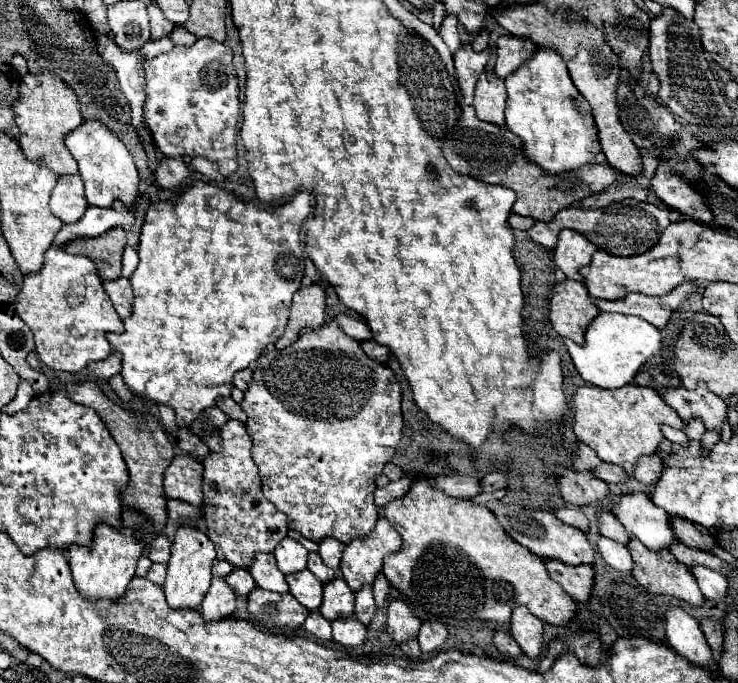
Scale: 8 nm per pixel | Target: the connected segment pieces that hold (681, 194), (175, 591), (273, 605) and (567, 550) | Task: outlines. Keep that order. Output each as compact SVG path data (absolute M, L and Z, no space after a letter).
M659 164L657 172L653 176L653 192L665 206L685 214L687 218L691 218L695 222L715 226L713 214L709 212L709 208L705 208L705 204L701 202L701 196L697 192L693 192L691 188L685 188L685 184L681 184L679 176L671 174L665 164Z
M181 526L177 530L175 540L171 544L171 560L167 564L167 580L163 584L167 604L173 610L181 610L181 608L197 610L199 608L201 600L205 598L205 592L209 592L209 586L211 586L213 560L215 560L215 546L203 532L199 532L191 526Z
M261 588L247 596L247 610L263 628L271 628L275 634L283 634L283 628L299 628L309 616L309 610L291 594L281 596Z
M503 504L503 506L495 508L493 514L497 516L497 520L501 522L501 526L505 528L505 532L513 540L517 540L521 546L529 548L531 552L535 552L541 558L561 560L563 564L569 564L569 566L593 564L595 548L591 546L591 542L587 540L587 536L581 530L577 530L577 528L567 526L565 522L561 522L555 514L543 512L543 510L527 510L527 508L517 506L517 504Z

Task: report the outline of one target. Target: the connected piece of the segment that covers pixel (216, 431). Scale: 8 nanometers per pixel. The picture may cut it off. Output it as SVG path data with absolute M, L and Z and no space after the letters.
M215 406L215 408L207 408L205 412L201 412L201 416L197 416L197 420L189 426L189 430L199 436L211 452L219 452L221 450L221 428L223 424L227 424L229 418Z

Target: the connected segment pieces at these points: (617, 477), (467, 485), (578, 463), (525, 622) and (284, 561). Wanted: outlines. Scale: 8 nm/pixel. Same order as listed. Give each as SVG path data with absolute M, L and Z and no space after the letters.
M601 464L595 476L601 478L603 482L615 482L615 484L625 484L629 480L629 474L623 468L611 466L611 464Z
M437 476L427 480L429 484L437 486L439 490L443 490L447 496L453 496L453 498L473 498L481 492L479 480L471 476Z
M579 444L577 448L577 456L573 458L573 470L577 472L595 472L595 468L601 464L601 460L595 456L595 452L585 446L585 444Z
M515 608L511 618L511 636L521 646L523 654L537 660L543 648L543 622L533 616L527 608Z
M283 538L277 550L273 552L273 556L277 560L277 568L283 574L293 574L293 572L301 572L307 568L309 552L299 542L291 538Z

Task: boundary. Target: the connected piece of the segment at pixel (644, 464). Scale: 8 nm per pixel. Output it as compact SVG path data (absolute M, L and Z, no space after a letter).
M643 456L641 462L637 462L637 468L635 468L633 476L641 484L657 484L663 468L665 468L663 458L659 458L659 456Z

